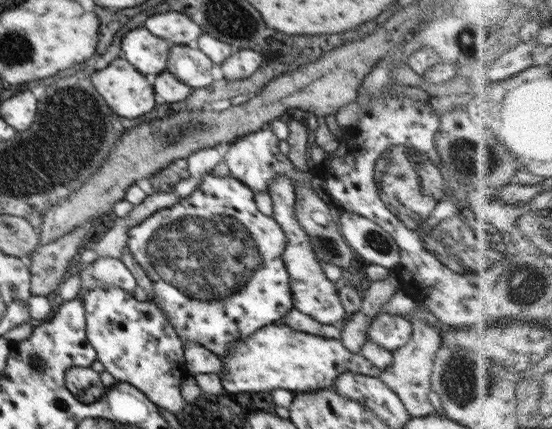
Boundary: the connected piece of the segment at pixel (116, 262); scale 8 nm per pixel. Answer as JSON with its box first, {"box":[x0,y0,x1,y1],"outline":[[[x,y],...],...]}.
{"box":[80,257,137,294],"outline":[[[102,257],[87,265],[87,267],[80,275],[82,280],[80,291],[87,291],[95,285],[110,285],[134,294],[137,282],[121,259]]]}

